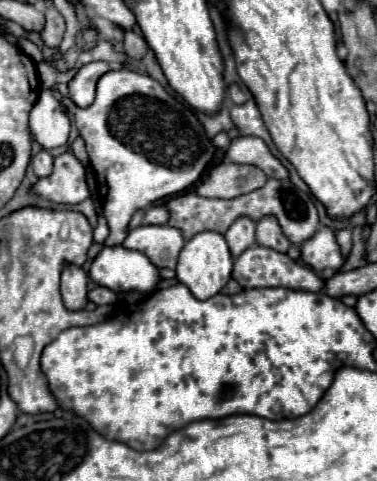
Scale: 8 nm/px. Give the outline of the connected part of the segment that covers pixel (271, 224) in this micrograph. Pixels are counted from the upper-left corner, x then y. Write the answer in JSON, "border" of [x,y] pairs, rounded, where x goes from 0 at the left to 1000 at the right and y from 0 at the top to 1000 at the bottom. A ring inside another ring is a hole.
{"border":[[[703,449],[682,462],[682,507],[714,511],[735,524],[761,524],[767,520],[767,499],[745,482],[745,470],[729,449]]]}

